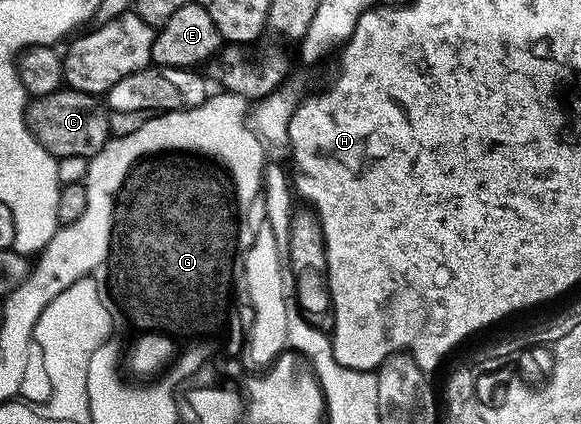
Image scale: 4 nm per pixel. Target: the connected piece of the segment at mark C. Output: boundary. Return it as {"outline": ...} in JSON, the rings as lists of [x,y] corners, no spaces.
{"outline":[[[69,88],[34,98],[26,107],[26,127],[34,139],[57,159],[64,156],[93,158],[112,137],[108,128],[109,119],[107,107],[95,95]]]}

